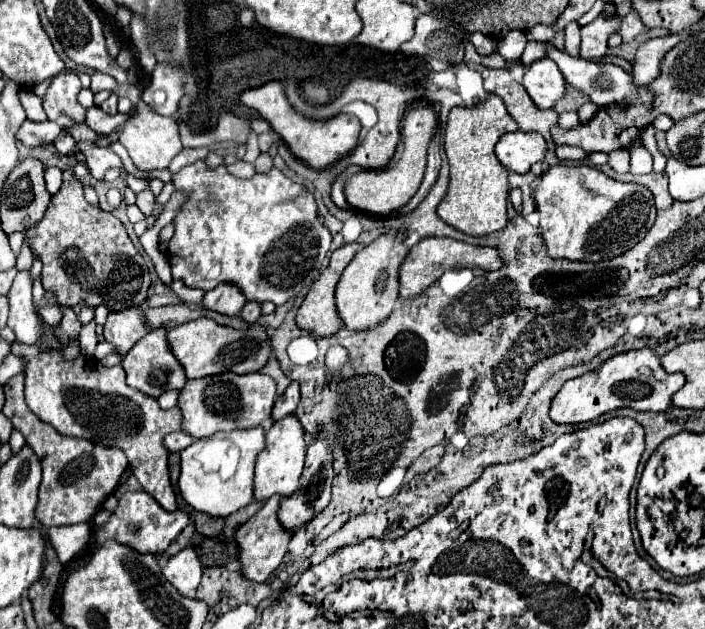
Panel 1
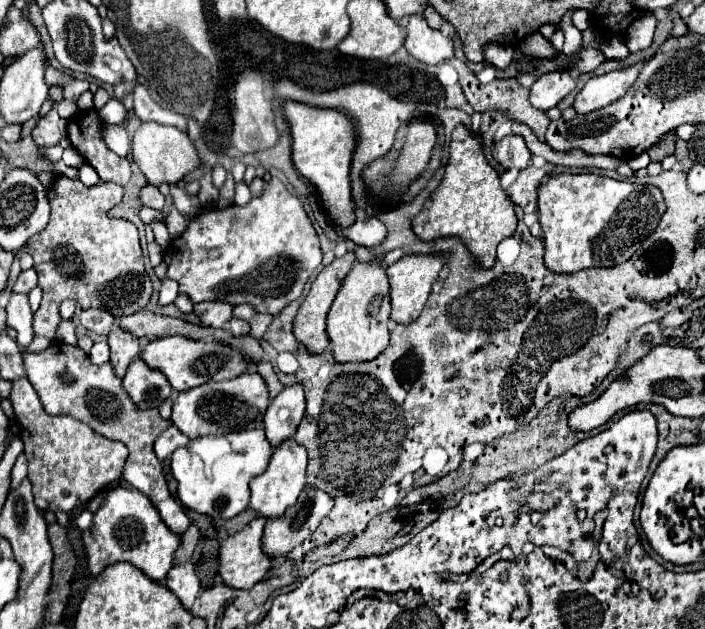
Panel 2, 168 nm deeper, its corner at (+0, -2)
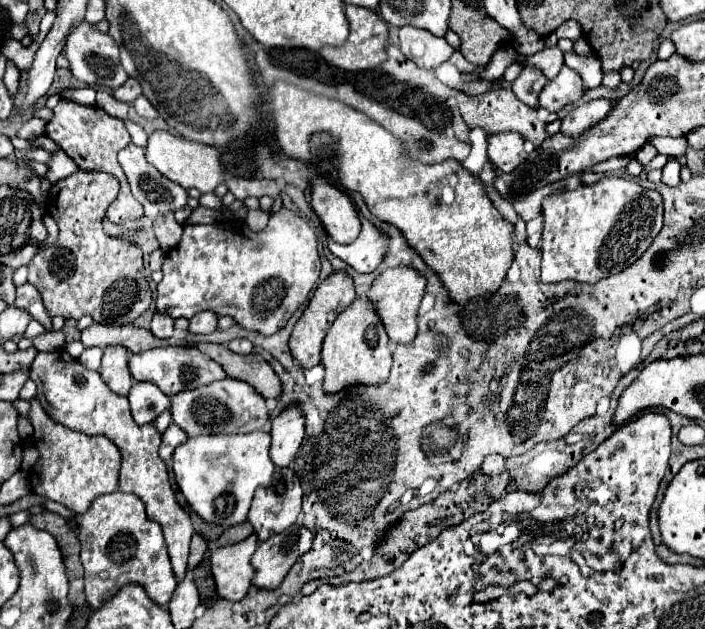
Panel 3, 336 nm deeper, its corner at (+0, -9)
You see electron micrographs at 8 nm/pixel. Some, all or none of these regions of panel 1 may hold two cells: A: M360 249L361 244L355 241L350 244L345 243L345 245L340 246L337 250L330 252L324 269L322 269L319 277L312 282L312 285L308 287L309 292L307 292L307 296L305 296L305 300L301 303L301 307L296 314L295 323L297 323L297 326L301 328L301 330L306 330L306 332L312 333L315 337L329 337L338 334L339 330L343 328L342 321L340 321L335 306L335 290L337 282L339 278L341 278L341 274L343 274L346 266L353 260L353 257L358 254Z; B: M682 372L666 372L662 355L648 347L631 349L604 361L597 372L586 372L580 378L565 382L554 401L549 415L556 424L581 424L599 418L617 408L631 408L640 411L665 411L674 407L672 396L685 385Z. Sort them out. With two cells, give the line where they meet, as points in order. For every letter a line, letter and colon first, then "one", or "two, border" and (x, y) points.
A: one
B: one

